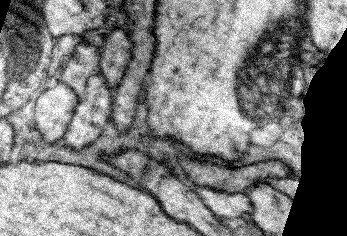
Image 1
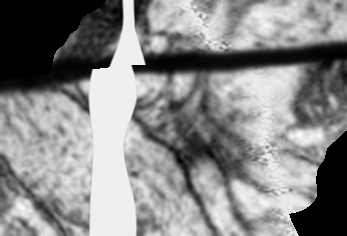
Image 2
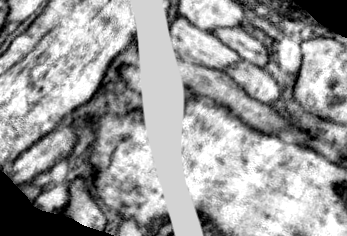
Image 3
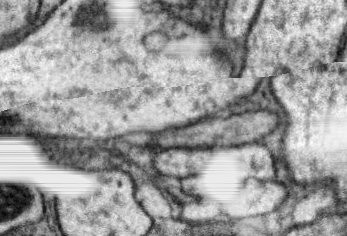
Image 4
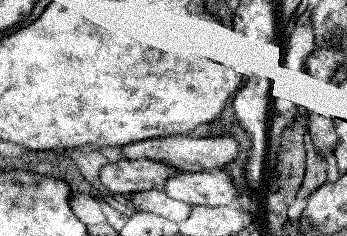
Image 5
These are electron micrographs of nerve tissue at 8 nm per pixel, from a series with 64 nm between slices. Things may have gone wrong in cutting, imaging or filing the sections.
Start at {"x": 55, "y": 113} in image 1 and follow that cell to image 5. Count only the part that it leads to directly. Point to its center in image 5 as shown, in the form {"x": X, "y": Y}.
{"x": 211, "y": 223}

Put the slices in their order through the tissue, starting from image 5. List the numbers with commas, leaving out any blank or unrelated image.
5, 4, 3, 2, 1

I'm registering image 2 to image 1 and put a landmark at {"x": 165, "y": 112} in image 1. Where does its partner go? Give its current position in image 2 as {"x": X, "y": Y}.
{"x": 231, "y": 85}

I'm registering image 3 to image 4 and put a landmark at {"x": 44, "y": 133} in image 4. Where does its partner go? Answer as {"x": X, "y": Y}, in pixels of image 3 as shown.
{"x": 338, "y": 180}

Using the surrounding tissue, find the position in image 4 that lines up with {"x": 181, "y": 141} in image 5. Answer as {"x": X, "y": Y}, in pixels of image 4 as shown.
{"x": 232, "y": 116}

